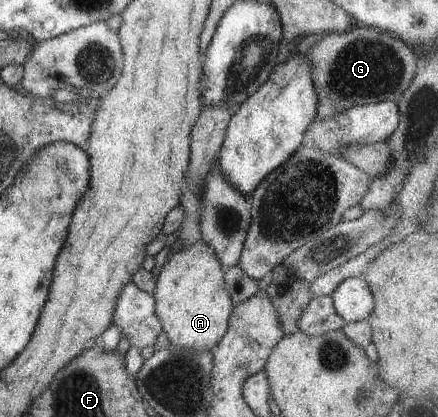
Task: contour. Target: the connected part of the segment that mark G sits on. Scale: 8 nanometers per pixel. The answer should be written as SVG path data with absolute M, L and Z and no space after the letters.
M354 25L342 34L328 34L316 43L305 57L309 60L311 79L317 96L317 115L315 120L330 120L344 114L353 106L375 102L400 102L404 91L410 86L417 73L417 55L399 36L378 28Z

